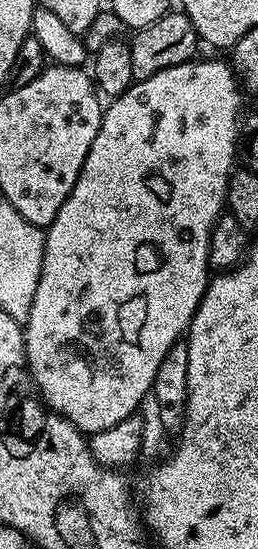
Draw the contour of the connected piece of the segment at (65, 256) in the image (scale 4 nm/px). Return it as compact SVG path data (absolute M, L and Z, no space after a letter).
M199 59L174 65L170 69L162 69L162 73L154 73L154 77L133 82L124 93L108 103L109 107L107 104L103 108L100 128L94 137L94 145L90 145L90 153L86 153L86 161L78 173L78 181L74 189L70 189L70 197L62 201L62 209L58 209L54 221L46 229L42 273L38 277L34 305L30 305L30 317L22 327L26 371L40 390L39 398L60 418L70 420L77 429L89 436L102 429L114 429L118 421L126 421L141 410L140 402L144 398L146 400L149 398L154 373L158 373L158 365L162 365L162 357L166 357L172 345L181 342L208 288L210 233L221 215L225 214L228 181L237 166L238 119L236 123L236 114L240 111L242 88L235 71L225 60L223 63L220 59Z

